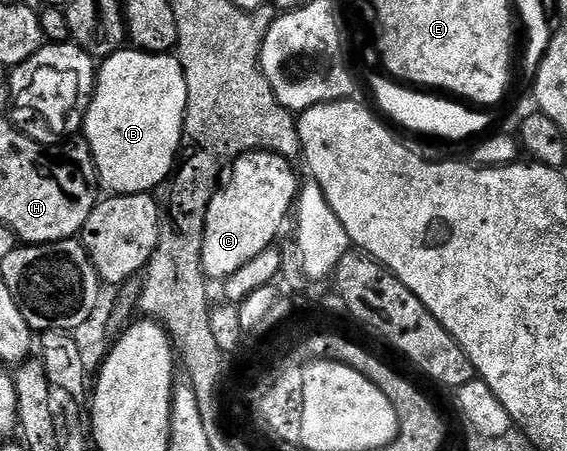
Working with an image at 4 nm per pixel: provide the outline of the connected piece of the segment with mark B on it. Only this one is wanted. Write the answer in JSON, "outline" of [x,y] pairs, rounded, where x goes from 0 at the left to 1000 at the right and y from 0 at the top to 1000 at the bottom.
{"outline":[[[212,106],[180,131],[168,175],[168,211],[146,262],[145,304],[160,330],[168,384],[176,415],[198,432],[273,426],[287,401],[303,392],[316,322],[326,313],[330,268],[326,160],[316,131],[300,118],[259,118],[240,106]]]}

